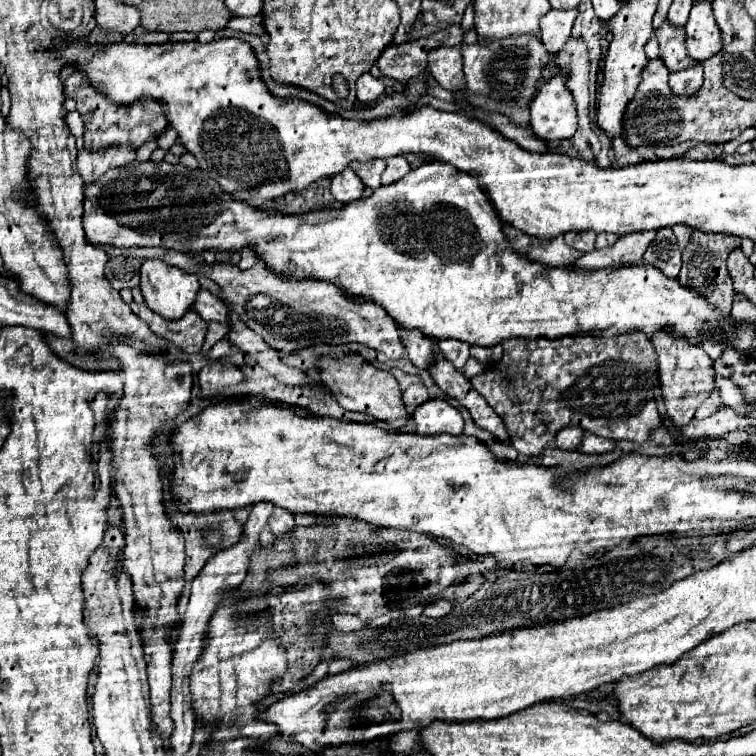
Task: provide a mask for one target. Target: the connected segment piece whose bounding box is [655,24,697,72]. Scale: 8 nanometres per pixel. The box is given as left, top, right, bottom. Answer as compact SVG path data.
M663 24L659 32L655 32L655 36L659 40L661 60L665 62L669 72L679 72L697 66L697 60L691 60L687 56L683 28L671 28L671 24Z

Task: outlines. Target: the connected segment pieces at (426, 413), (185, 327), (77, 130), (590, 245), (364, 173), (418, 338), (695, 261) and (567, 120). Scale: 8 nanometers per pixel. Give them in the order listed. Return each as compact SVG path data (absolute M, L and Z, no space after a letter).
M433 398L423 402L413 410L413 420L417 424L417 434L453 434L463 432L463 416L447 400Z
M135 300L129 306L137 316L143 316L143 320L147 320L151 330L157 336L161 336L163 340L173 342L175 346L179 346L183 352L189 352L189 354L201 352L203 338L205 338L205 332L207 332L207 322L203 326L203 318L197 312L189 310L179 320L165 320L163 316L149 310L145 304L137 304Z
M73 110L73 112L67 114L67 126L69 126L69 130L75 136L81 136L83 134L83 120L81 120L81 114L77 110Z
M569 232L565 238L565 244L579 250L579 252L591 252L595 250L595 232L585 232L583 236L575 236L575 232Z
M371 160L369 164L351 164L351 168L357 172L361 182L371 190L377 190L381 186L379 180L385 170L385 160Z
M399 326L399 336L403 346L407 346L407 354L417 368L427 368L433 360L433 340L427 340L419 330L405 330Z
M693 230L691 240L689 240L687 248L683 250L683 268L681 268L681 274L679 274L679 282L685 288L695 290L701 296L705 296L709 300L709 304L715 306L723 316L727 316L731 312L731 302L735 298L733 280L731 280L729 270L727 270L727 256L739 244L741 244L741 238L737 238L737 236L707 234L707 232L701 232L701 230Z
M567 76L547 80L531 102L531 128L543 140L571 138L577 130L577 112L567 88Z

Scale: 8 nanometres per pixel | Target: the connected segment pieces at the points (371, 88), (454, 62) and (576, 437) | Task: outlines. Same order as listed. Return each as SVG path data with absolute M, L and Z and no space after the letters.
M363 72L357 78L357 100L363 102L363 104L375 102L383 94L383 90L385 90L383 82L377 80L377 78L373 78L369 72Z
M433 48L429 52L429 74L437 80L439 86L443 86L449 92L463 90L463 60L459 48Z
M563 428L555 434L551 444L557 448L563 448L563 450L575 450L581 442L581 436L583 436L581 428Z

